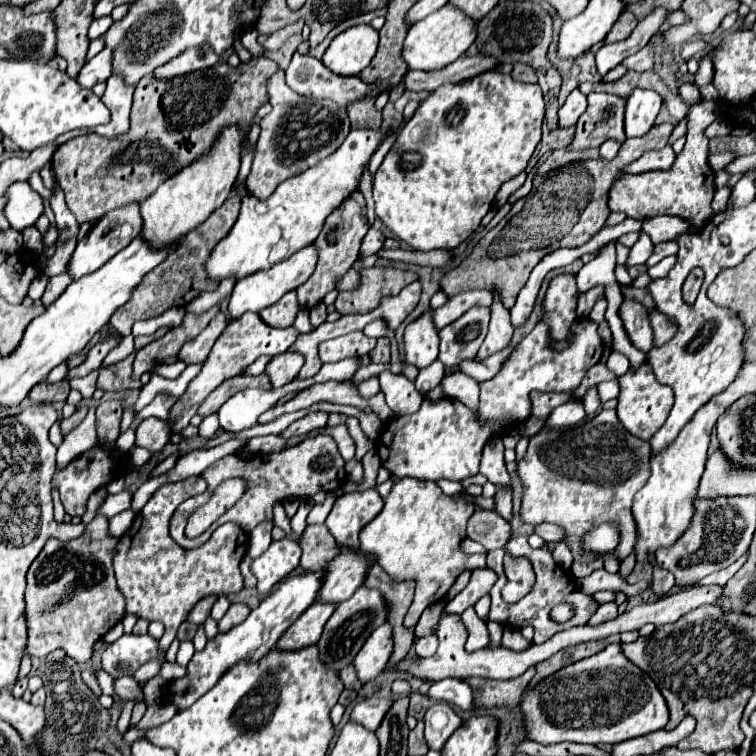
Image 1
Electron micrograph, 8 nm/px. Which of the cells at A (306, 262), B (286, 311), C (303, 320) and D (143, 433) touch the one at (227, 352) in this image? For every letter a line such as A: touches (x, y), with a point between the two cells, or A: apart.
A: touches (244, 314)
B: touches (272, 325)
C: touches (296, 329)
D: touches (170, 425)

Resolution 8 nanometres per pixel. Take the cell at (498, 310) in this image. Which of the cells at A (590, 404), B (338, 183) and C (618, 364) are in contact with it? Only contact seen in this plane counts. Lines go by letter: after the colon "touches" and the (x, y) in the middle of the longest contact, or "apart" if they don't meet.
A: apart
B: apart
C: apart

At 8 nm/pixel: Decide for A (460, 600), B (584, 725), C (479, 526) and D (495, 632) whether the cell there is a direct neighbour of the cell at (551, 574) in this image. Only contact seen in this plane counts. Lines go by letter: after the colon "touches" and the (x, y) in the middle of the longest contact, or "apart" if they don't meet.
A: touches (497, 576)
B: apart
C: touches (500, 547)
D: touches (497, 622)

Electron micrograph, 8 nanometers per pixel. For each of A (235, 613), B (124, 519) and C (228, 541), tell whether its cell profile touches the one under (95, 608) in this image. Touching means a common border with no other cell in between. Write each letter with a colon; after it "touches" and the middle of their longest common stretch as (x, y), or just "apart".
A: apart
B: touches (109, 531)
C: touches (115, 577)

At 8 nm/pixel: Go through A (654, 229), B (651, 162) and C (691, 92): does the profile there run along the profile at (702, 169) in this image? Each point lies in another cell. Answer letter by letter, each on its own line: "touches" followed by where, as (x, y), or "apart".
A: touches (670, 215)
B: touches (653, 170)
C: touches (696, 105)

